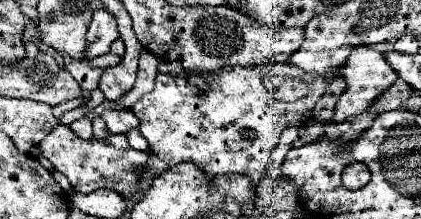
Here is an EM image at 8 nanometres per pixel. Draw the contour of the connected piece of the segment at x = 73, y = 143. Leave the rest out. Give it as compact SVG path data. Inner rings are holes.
M57 125L41 143L41 153L53 163L55 169L65 173L79 193L93 193L97 189L117 191L123 199L133 199L141 189L137 169L147 169L149 151L135 151L129 147L125 135L109 135L105 139L81 139L67 125Z

